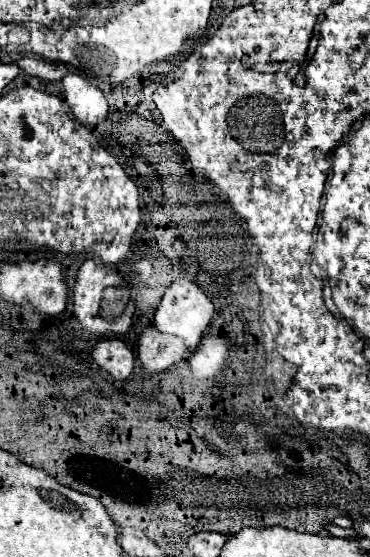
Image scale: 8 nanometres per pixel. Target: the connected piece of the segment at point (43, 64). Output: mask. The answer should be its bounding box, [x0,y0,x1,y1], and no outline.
[17,58,69,80]

